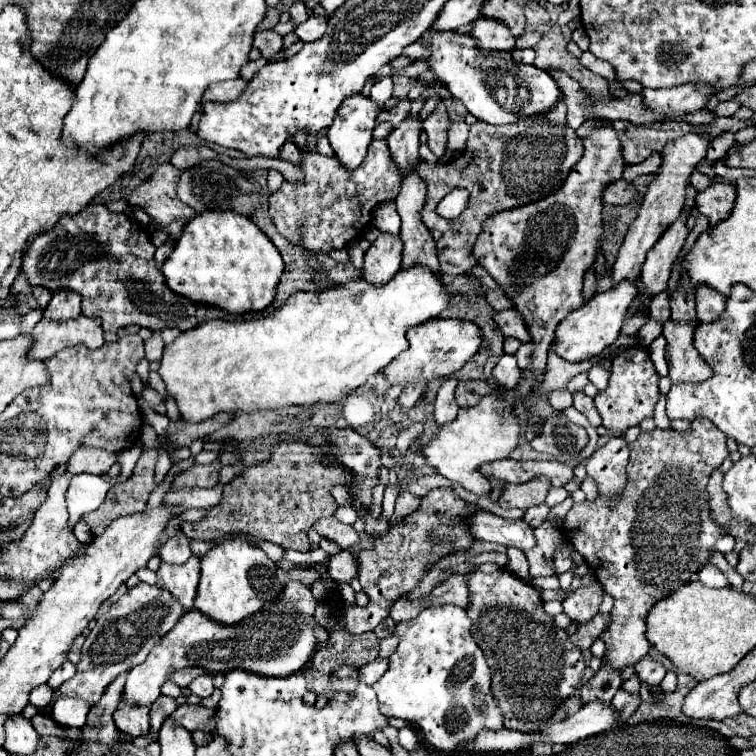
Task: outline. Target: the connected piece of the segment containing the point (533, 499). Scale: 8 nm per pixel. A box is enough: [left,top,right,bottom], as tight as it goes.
[499,477,551,509]

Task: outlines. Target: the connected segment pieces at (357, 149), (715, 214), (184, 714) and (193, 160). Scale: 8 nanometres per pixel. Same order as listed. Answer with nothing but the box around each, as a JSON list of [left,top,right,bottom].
[[327,93,401,171],[695,183,735,223],[169,705,215,733],[171,147,199,171]]

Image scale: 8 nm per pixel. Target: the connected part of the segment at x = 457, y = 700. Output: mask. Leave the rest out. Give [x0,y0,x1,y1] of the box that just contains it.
[373,605,503,751]

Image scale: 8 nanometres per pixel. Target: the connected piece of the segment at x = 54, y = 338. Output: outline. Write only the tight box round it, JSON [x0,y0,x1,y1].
[27,315,105,359]

